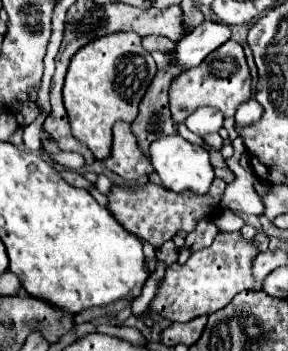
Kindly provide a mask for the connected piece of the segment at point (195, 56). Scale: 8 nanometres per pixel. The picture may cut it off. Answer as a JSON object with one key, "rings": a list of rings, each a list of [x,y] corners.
{"rings":[[[205,21],[195,31],[191,31],[185,39],[177,43],[177,49],[173,51],[173,65],[179,71],[187,71],[197,67],[211,51],[215,51],[219,45],[223,45],[229,39],[231,31],[227,25]]]}

